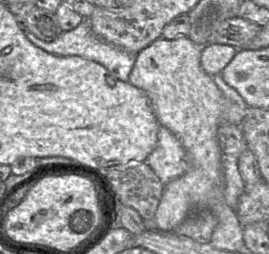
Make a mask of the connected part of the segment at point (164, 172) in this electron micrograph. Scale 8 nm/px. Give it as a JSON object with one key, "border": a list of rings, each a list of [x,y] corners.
{"border":[[[166,127],[158,130],[156,147],[146,162],[166,185],[181,176],[187,169],[187,156],[179,139]]]}

